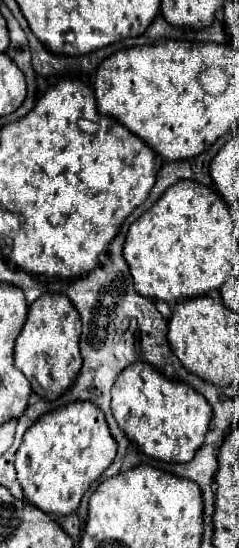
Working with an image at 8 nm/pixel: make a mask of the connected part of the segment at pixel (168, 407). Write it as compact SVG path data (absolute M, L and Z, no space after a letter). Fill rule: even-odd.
M146 362L130 364L116 376L112 386L112 412L120 428L124 428L124 434L134 440L144 454L164 462L192 460L204 442L212 418L212 406L198 390L176 378L166 378Z

